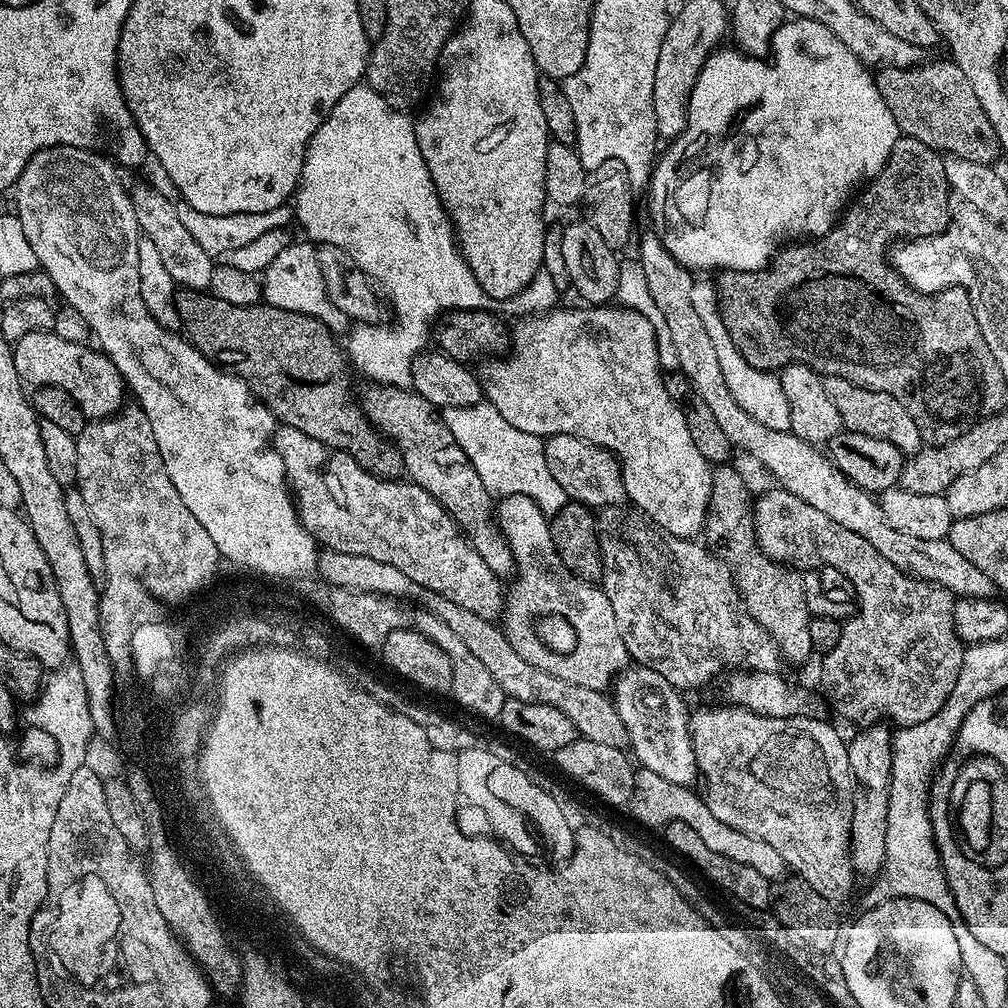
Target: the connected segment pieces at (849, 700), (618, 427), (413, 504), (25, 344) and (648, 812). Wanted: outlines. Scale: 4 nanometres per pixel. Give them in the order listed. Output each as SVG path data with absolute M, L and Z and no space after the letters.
M772 486L769 492L761 496L759 493L755 497L752 521L758 546L776 563L793 570L833 568L842 570L842 574L850 578L854 600L858 605L856 625L852 632L851 628L844 631L834 650L823 653L821 660L824 661L820 664L820 684L833 710L855 726L875 725L875 712L880 716L889 716L900 728L918 726L918 722L934 718L942 702L950 698L950 690L954 690L954 678L958 670L962 670L964 657L965 645L961 644L954 630L956 600L952 593L937 584L929 584L927 580L918 580L898 570L898 566L882 558L882 554L878 554L878 550L866 542L866 538L854 534L854 530L846 530L846 526L838 526L838 522L830 522L826 514L814 510L814 506L802 502L802 498L782 487Z
M579 306L580 308L557 307L555 310L540 315L532 314L519 321L520 325L514 328L510 336L510 351L503 358L492 358L481 363L478 368L480 387L484 389L484 400L498 410L506 418L510 425L519 430L547 438L558 434L570 434L583 440L589 440L591 444L597 444L612 453L620 462L624 473L624 495L639 511L643 512L653 524L657 524L663 532L671 536L696 538L703 533L704 518L708 515L708 503L712 493L712 468L708 460L698 454L698 446L690 438L690 430L686 427L684 409L677 401L666 394L664 385L665 373L661 371L659 364L659 346L657 344L657 330L650 320L632 309L621 306Z
M277 427L270 443L284 463L284 475L295 499L296 511L300 513L302 526L325 549L374 558L374 562L386 562L386 566L402 570L402 574L406 574L410 582L418 582L418 586L434 594L442 594L442 598L450 598L450 602L478 614L478 618L493 622L501 619L506 608L506 595L504 596L504 588L500 585L503 584L501 577L496 576L494 570L486 566L486 562L482 562L482 554L474 550L455 518L429 492L422 490L422 486L403 479L378 478L358 466L358 462L350 458L350 454L328 448L316 438L293 427Z
M54 331L26 334L14 342L12 349L14 366L25 385L45 388L56 386L66 390L89 421L106 420L115 416L125 407L126 385L118 366L109 358L108 353L87 343L68 342Z
M641 767L636 773L636 788L632 791L630 801L632 816L638 823L656 830L663 829L670 822L686 822L686 826L691 826L694 834L698 834L698 838L702 838L702 842L710 846L714 854L734 858L734 862L742 862L742 866L754 866L754 870L758 870L762 878L773 882L779 881L785 875L783 872L786 872L786 865L778 850L773 850L767 842L758 842L758 838L750 838L750 834L742 834L742 830L726 826L726 822L718 822L718 818L710 814L710 806L706 806L703 795L696 793L695 796L692 791L691 787L666 782L666 778L654 774L654 770Z

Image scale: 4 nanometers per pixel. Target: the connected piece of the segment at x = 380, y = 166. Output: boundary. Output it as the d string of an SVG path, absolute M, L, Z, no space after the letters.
M367 82L355 84L353 88L346 90L346 94L342 94L342 98L338 98L338 106L334 106L334 110L330 110L330 114L324 119L322 126L318 126L314 138L310 138L308 149L302 162L300 187L294 193L295 223L297 225L301 224L304 227L305 234L303 235L309 241L316 244L329 244L330 246L338 246L338 250L346 250L346 254L350 254L350 258L354 258L356 265L364 271L364 275L378 285L379 291L386 297L387 303L388 300L392 303L392 308L396 311L397 318L400 319L400 325L396 329L387 328L387 323L384 322L379 324L361 324L353 327L346 336L348 338L348 344L346 340L346 355L351 367L359 375L361 372L362 375L376 380L372 382L375 382L377 385L399 388L401 390L407 389L412 383L412 359L425 351L424 339L427 336L429 339L430 336L428 323L439 312L445 311L444 313L447 313L449 310L480 310L486 304L486 297L482 286L478 286L478 282L474 278L470 266L465 262L463 256L460 255L452 222L448 219L448 211L444 208L444 203L438 198L438 190L430 178L430 170L422 158L422 150L418 150L416 125L411 119L408 121L404 116L407 115L401 109L389 106Z

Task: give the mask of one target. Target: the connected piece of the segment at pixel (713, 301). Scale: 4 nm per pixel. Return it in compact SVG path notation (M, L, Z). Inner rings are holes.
M697 279L690 290L690 302L694 302L694 310L698 310L698 318L702 318L702 326L706 326L706 334L710 334L710 342L714 342L718 363L722 366L722 378L726 378L726 386L730 390L730 394L734 394L734 402L738 402L738 406L742 406L742 410L746 410L746 414L750 414L750 418L758 418L758 422L762 422L762 426L770 426L770 430L778 430L779 432L789 431L790 402L786 402L786 394L780 385L780 377L772 372L758 370L754 366L750 366L750 362L746 362L746 358L742 358L738 346L730 338L720 317L720 301L716 299L715 283L708 281L707 284L706 281Z

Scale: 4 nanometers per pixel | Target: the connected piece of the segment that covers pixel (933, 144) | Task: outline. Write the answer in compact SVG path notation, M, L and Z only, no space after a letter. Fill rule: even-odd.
M944 58L941 64L921 63L914 68L889 68L881 67L874 76L878 90L882 94L882 102L886 102L886 106L890 110L890 114L894 114L894 122L900 127L903 135L910 138L918 138L918 142L926 142L926 146L937 150L945 150L949 148L949 153L956 154L960 148L960 143L972 144L972 148L976 152L980 152L983 148L997 147L995 130L992 128L987 116L979 109L978 98L975 97L974 91L971 90L971 84L966 80L958 66L952 63L951 59Z

